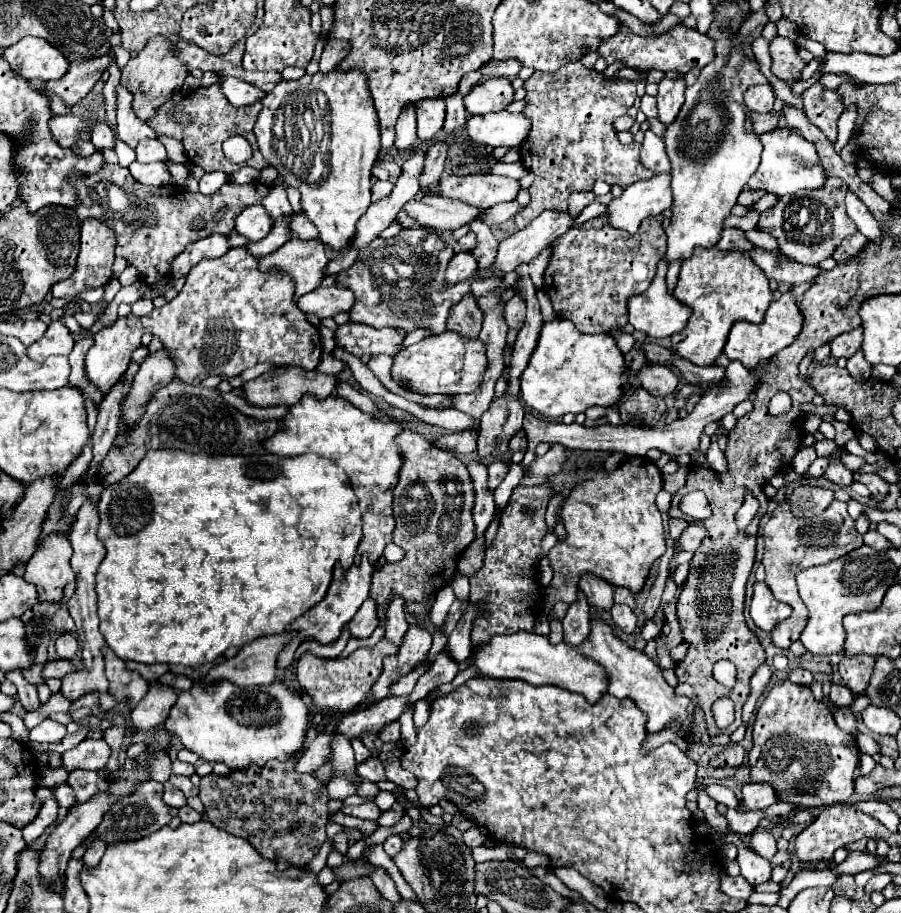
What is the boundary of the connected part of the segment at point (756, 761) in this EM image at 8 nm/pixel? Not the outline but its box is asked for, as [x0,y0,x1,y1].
[751,679,859,809]

